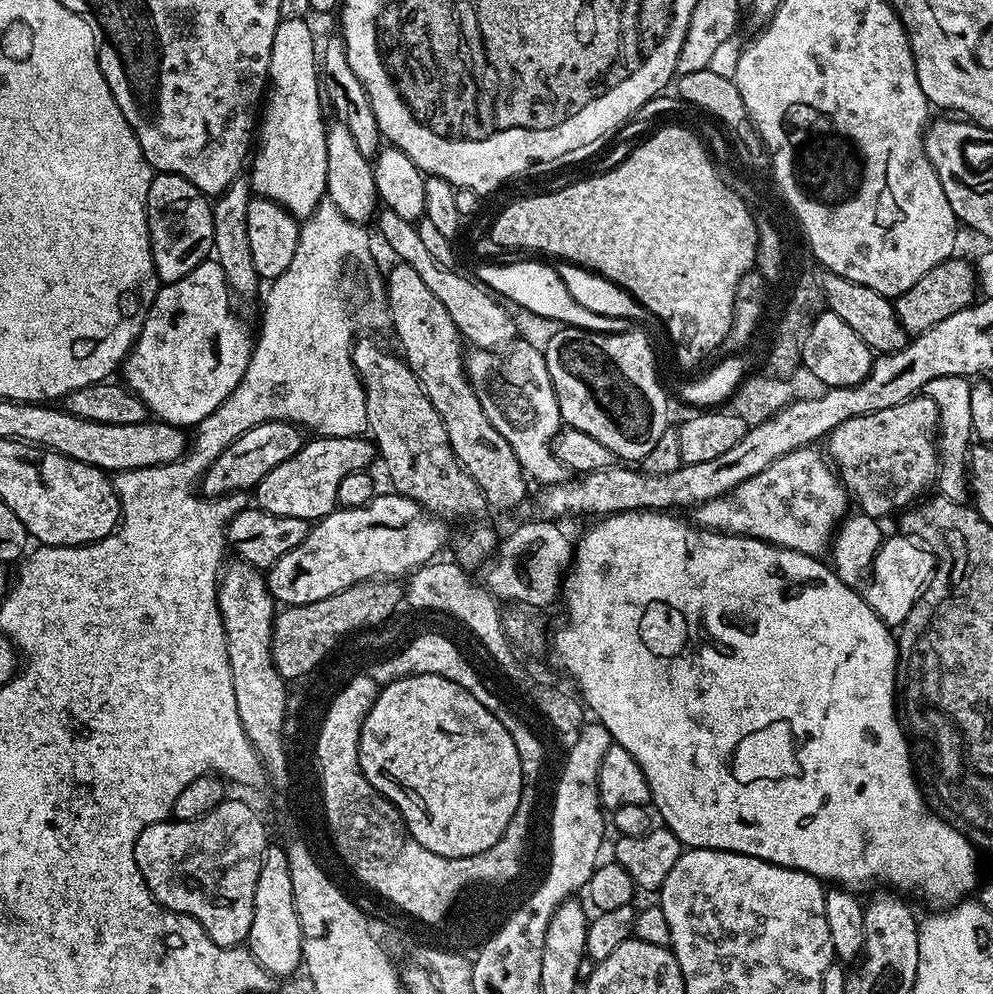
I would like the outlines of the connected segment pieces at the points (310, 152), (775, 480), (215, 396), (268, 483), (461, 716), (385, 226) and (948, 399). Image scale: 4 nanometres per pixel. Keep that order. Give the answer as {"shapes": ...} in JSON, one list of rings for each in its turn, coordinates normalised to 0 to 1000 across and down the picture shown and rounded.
{"shapes":[[[[283,19],[276,30],[270,78],[272,88],[260,125],[260,148],[252,165],[254,192],[259,198],[282,205],[293,217],[309,219],[330,192],[330,131],[326,113],[322,110],[324,81],[320,75],[320,44],[314,41],[314,28],[308,21]]],[[[813,449],[783,461],[763,477],[739,489],[737,493],[696,512],[696,522],[704,530],[717,535],[734,535],[737,539],[754,539],[769,543],[780,551],[795,551],[804,557],[829,560],[835,554],[838,540],[846,530],[847,523],[855,518],[856,500],[835,460],[825,450]]],[[[217,260],[204,262],[187,280],[179,280],[152,299],[149,319],[139,336],[136,346],[125,359],[124,385],[149,409],[158,424],[174,427],[176,431],[192,432],[202,427],[240,388],[246,379],[250,362],[256,349],[255,335],[250,335],[246,322],[234,311],[235,295],[228,284],[228,276]]],[[[322,439],[314,442],[306,446],[296,461],[288,461],[284,469],[276,469],[276,473],[272,473],[272,477],[258,487],[257,510],[288,521],[304,521],[311,525],[323,523],[340,510],[340,485],[344,485],[348,477],[368,474],[375,459],[377,463],[376,448],[363,439]]],[[[441,678],[401,682],[386,689],[369,718],[361,746],[363,777],[403,817],[411,838],[449,863],[485,859],[506,843],[526,803],[526,767],[518,742],[477,698]]],[[[384,208],[378,218],[378,225],[384,239],[391,244],[392,252],[399,257],[398,261],[402,265],[417,268],[417,273],[423,277],[425,284],[429,284],[429,289],[436,294],[437,300],[441,300],[441,304],[449,308],[449,316],[453,316],[457,328],[461,328],[464,339],[472,347],[499,352],[513,345],[511,342],[519,336],[520,326],[516,323],[515,316],[507,310],[509,307],[474,277],[466,278],[465,275],[458,274],[458,269],[439,266],[433,252],[429,252],[429,246],[425,243],[422,228],[416,222],[397,215],[397,211]]],[[[950,378],[941,380],[930,390],[930,397],[943,405],[947,418],[945,428],[945,488],[946,494],[957,503],[970,504],[977,495],[977,476],[973,464],[977,458],[977,448],[981,440],[977,429],[978,385],[970,378]]]]}

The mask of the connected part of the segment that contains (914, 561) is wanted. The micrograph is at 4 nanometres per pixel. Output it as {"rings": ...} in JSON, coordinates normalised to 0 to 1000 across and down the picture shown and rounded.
{"rings":[[[901,537],[895,541],[887,542],[886,552],[880,561],[877,572],[869,585],[868,599],[876,610],[888,622],[888,626],[895,630],[909,628],[912,618],[926,601],[932,588],[939,582],[943,573],[944,560],[939,559],[926,547],[921,547],[919,540],[914,537]]]}

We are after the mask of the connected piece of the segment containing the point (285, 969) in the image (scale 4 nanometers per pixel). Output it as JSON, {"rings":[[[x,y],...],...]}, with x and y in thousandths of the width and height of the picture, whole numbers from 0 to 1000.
{"rings":[[[270,851],[261,862],[263,875],[260,887],[254,895],[254,924],[250,934],[248,953],[269,978],[275,983],[290,982],[299,973],[303,973],[306,957],[304,956],[304,932],[300,928],[300,915],[296,911],[296,890],[292,888],[292,867],[285,852]]]}

